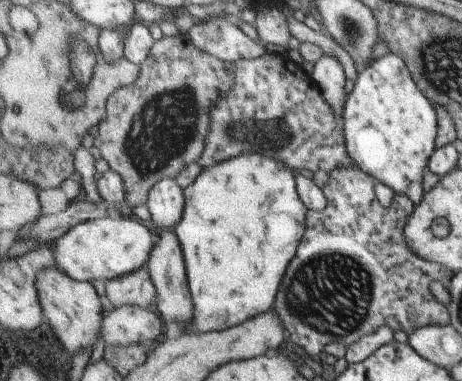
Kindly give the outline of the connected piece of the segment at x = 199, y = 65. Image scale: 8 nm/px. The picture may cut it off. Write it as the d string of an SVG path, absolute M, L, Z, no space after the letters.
M180 33L163 36L155 41L149 58L140 65L139 80L131 86L116 90L109 98L107 118L98 124L98 136L94 146L100 149L102 157L110 164L110 169L121 174L125 181L127 200L113 207L122 213L139 205L147 205L149 193L164 178L178 178L185 167L201 158L207 146L207 136L211 132L211 108L217 100L227 96L235 86L236 63L225 62L208 52L197 48L190 36Z

